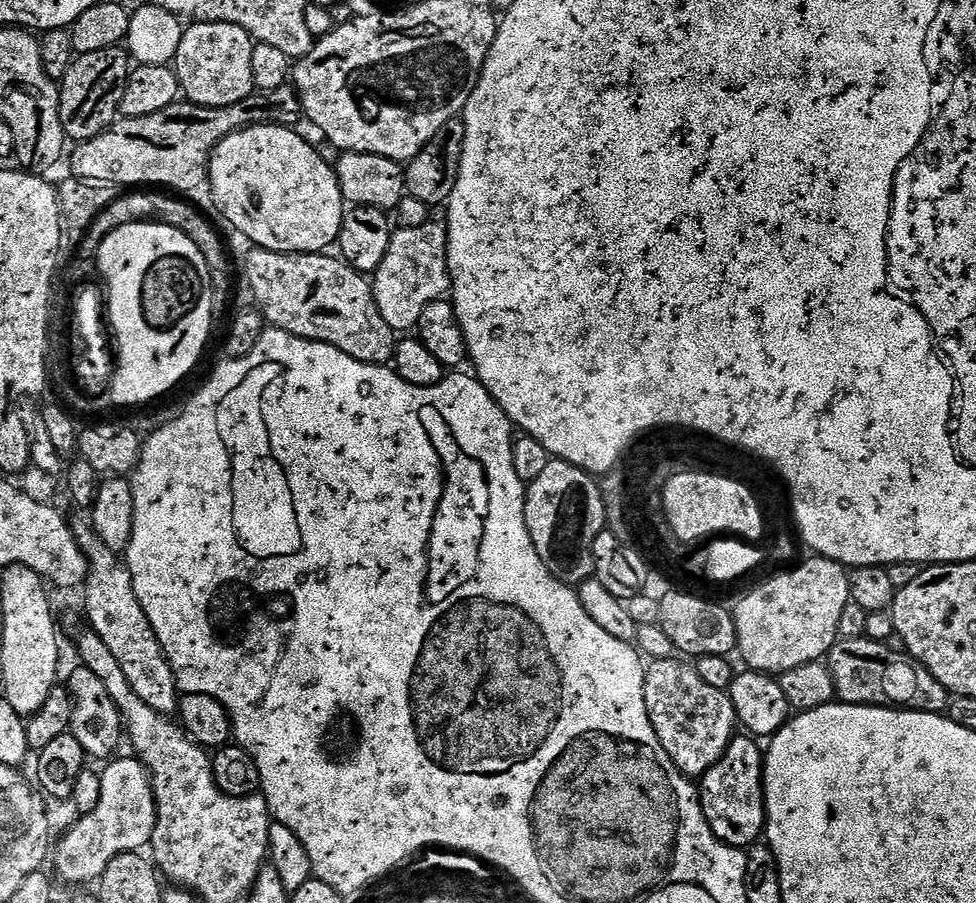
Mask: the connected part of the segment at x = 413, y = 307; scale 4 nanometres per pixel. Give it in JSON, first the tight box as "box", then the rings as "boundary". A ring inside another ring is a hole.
{"box":[371,224,452,334],"boundary":[[[416,224],[413,228],[397,227],[392,233],[390,250],[386,250],[386,258],[382,258],[380,267],[374,273],[371,281],[372,292],[376,295],[376,305],[386,318],[393,332],[404,334],[407,328],[415,329],[419,325],[424,308],[435,300],[447,297],[452,287],[452,274],[449,271],[448,260],[448,229],[440,224]]]}

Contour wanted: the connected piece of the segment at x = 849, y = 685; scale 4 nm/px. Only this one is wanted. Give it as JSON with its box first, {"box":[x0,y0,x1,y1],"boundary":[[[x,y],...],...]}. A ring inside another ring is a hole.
{"box":[826,635,950,714],"boundary":[[[867,635],[840,638],[828,651],[826,663],[834,674],[837,695],[843,703],[903,706],[908,710],[941,714],[949,711],[950,693],[941,680],[937,680],[923,664],[913,660],[911,655],[895,652],[880,640],[868,639]]]}

